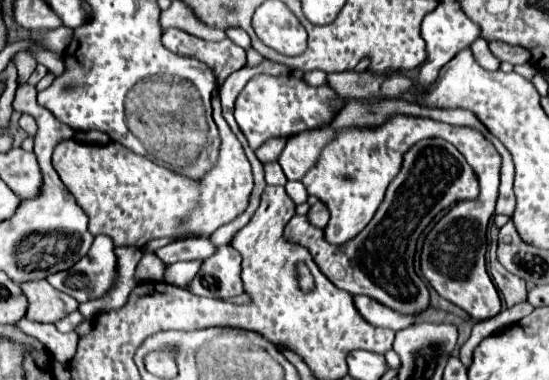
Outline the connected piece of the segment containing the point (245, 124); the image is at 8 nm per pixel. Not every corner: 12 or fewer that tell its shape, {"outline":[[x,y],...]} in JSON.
{"outline":[[256,75],[234,117],[256,151],[332,123],[354,99]]}

